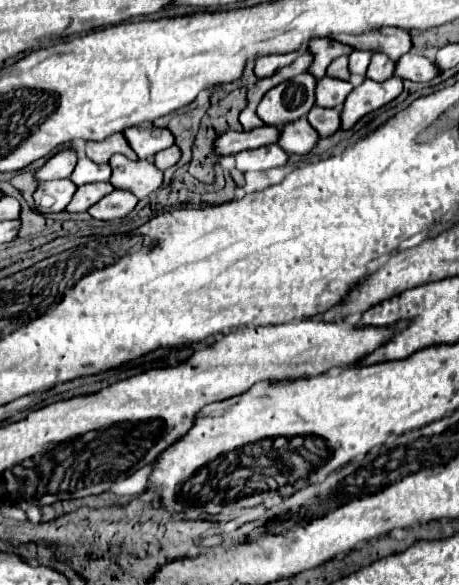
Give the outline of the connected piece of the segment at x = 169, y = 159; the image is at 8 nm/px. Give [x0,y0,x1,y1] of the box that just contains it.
[155,146,181,170]

